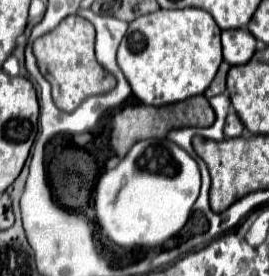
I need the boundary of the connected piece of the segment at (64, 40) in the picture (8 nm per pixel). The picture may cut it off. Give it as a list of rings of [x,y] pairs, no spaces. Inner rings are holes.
[[[82,16],[64,18],[52,32],[36,38],[32,48],[42,76],[52,86],[54,104],[64,112],[72,112],[82,104],[84,98],[106,94],[116,86],[116,78],[106,72],[94,56],[94,26]]]

